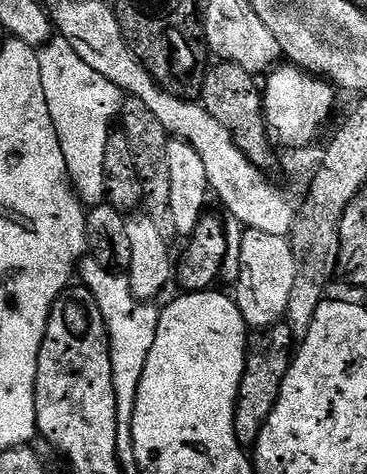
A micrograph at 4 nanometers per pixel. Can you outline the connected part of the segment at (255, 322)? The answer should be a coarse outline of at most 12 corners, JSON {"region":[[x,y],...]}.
{"region":[[287,238],[240,241],[234,300],[249,328],[282,319],[296,276]]}

